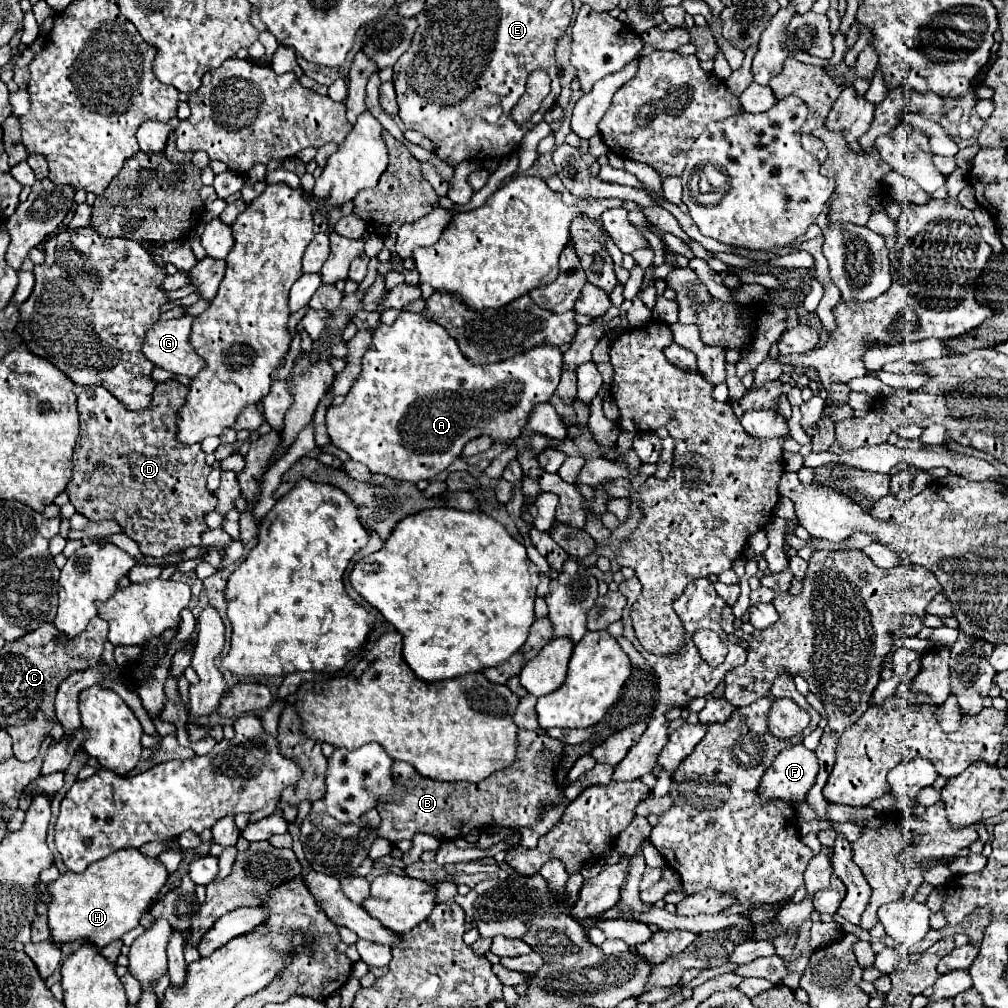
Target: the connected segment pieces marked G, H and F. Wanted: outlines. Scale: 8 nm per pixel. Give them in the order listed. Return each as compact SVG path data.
M181 316L153 324L145 336L143 354L155 366L173 374L193 378L203 368L203 360L193 352L189 344L193 316Z
M121 850L89 864L85 872L65 872L55 882L49 882L51 902L47 906L47 920L53 944L67 944L75 940L91 942L99 948L121 938L137 926L141 914L151 906L151 900L165 886L167 870L157 858L147 858L139 850Z
M803 744L791 746L779 752L763 774L759 796L763 796L763 802L783 800L787 804L799 804L815 784L817 770L819 764L815 752L807 750Z

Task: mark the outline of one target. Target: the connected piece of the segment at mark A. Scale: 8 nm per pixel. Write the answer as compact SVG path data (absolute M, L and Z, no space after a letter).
M401 312L399 318L391 324L391 326L385 326L381 324L375 334L373 334L373 344L369 346L369 350L365 352L363 356L363 370L359 374L359 378L355 380L355 384L351 386L349 394L347 394L347 400L339 406L331 406L327 410L327 432L329 432L329 438L331 438L331 444L341 448L343 452L347 452L351 456L351 460L355 462L361 462L365 464L373 474L385 474L385 476L391 476L395 480L405 480L405 482L419 482L419 480L431 480L435 478L437 474L441 474L455 458L459 458L459 454L463 452L465 444L477 436L491 436L495 442L509 442L513 438L519 438L521 436L521 428L525 426L527 422L527 416L533 408L533 404L539 404L539 402L549 402L551 394L557 390L557 384L561 380L561 370L563 370L563 354L559 348L555 348L553 344L541 344L541 346L535 346L523 354L517 354L505 362L497 362L497 364L473 364L469 362L455 338L451 338L439 324L433 324L425 318L421 318L419 314L413 314L413 312Z

